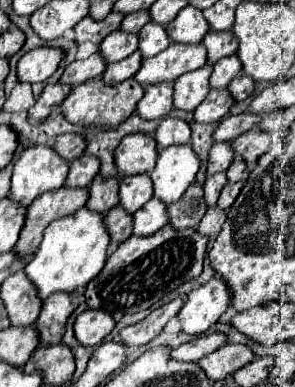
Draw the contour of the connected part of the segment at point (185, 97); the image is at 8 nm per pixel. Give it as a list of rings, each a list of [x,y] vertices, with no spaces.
[[[205,64],[193,72],[181,74],[175,80],[175,108],[195,110],[203,98],[209,94],[209,74],[213,66]]]

